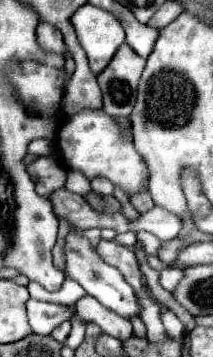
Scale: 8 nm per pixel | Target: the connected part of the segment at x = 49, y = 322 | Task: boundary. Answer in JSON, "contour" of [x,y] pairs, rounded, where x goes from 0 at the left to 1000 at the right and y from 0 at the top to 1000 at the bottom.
{"contour":[[[160,835],[131,840],[131,902],[178,941],[225,941],[272,908],[338,891],[338,863],[244,846],[178,846]]]}

